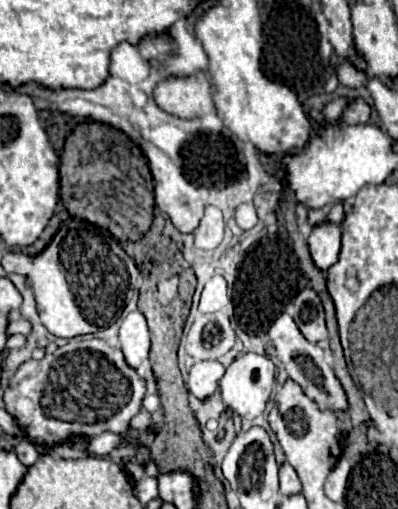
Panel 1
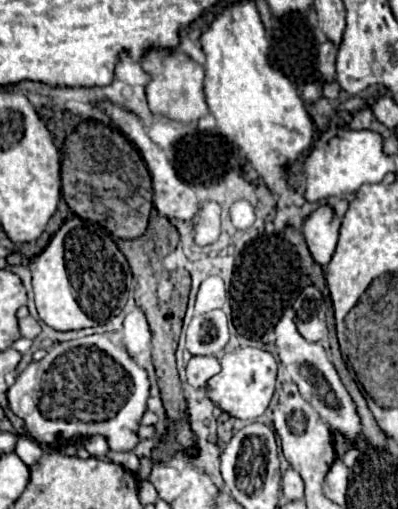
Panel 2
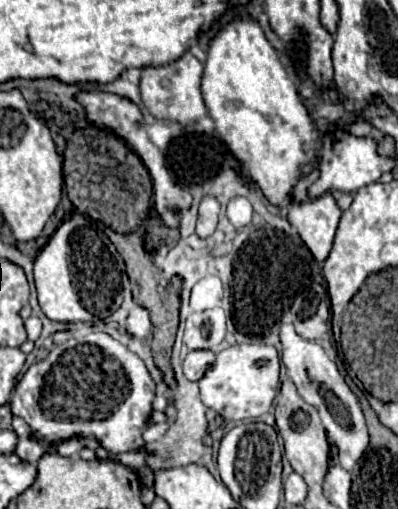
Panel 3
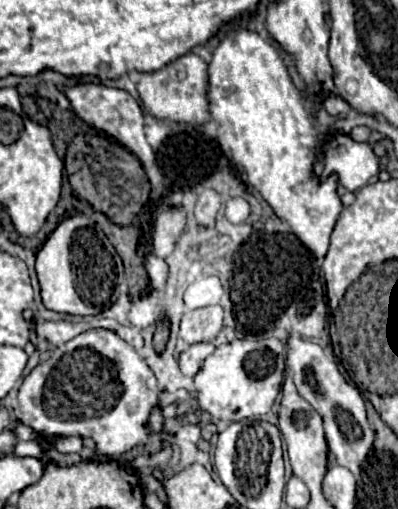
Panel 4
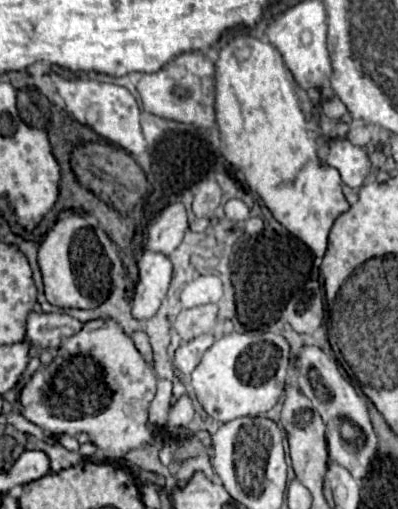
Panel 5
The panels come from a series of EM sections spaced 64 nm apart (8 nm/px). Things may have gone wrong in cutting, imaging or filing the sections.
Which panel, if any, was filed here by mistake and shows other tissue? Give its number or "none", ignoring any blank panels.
none

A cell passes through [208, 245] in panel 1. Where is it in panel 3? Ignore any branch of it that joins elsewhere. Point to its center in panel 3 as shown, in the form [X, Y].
[208, 216]

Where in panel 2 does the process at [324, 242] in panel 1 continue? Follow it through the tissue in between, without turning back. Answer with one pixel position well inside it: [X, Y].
[322, 229]

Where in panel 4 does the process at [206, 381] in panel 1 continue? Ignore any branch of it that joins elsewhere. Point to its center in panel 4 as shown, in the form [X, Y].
[191, 361]

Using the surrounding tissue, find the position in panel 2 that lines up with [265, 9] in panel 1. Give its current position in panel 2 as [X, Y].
[265, 9]

